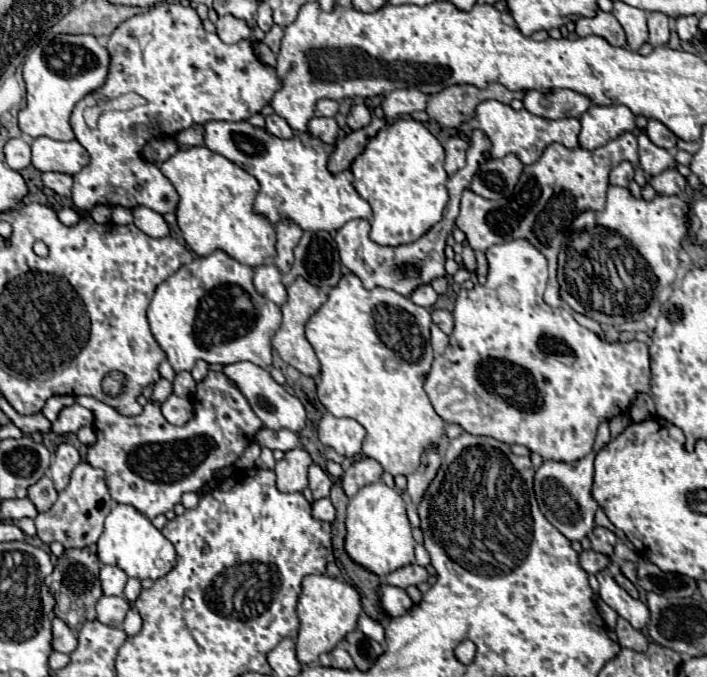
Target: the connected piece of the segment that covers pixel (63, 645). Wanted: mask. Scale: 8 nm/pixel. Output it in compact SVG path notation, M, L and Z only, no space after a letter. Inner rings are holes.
M59 617L53 619L53 641L51 641L51 645L55 651L67 653L67 655L71 655L73 649L77 647L75 633Z

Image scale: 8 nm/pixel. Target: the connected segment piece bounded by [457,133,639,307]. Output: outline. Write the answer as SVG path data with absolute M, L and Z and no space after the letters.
M633 133L619 135L617 139L593 151L585 151L581 147L567 149L559 143L551 143L537 163L525 167L515 197L499 203L489 201L473 193L471 189L465 189L461 197L461 213L457 215L457 227L467 235L467 241L475 251L477 273L487 273L485 251L493 243L505 243L519 237L529 239L531 243L537 243L537 247L541 247L541 251L545 251L545 257L549 259L549 283L545 291L545 301L551 307L563 307L557 283L557 253L561 247L561 235L581 211L603 211L609 171L621 161L631 161L633 165L637 165L637 155L639 149Z

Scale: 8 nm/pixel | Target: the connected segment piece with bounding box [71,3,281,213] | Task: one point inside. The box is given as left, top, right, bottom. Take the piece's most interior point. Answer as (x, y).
(190, 76)

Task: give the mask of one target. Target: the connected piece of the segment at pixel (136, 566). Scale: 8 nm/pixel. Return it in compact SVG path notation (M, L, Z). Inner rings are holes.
M115 505L105 519L105 531L97 541L97 555L105 565L121 567L135 579L159 579L175 567L175 547L163 533L135 507Z

